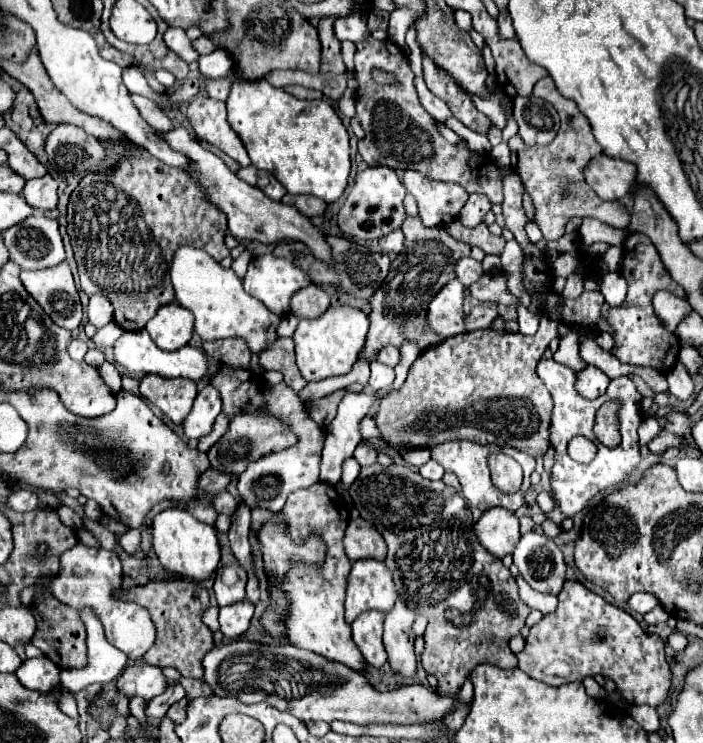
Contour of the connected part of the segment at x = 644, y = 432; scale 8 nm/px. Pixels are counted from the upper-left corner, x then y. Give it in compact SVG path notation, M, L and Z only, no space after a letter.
M642 422L640 424L640 428L638 428L638 436L640 436L640 442L646 446L654 436L658 436L660 434L660 426L658 426L658 422Z

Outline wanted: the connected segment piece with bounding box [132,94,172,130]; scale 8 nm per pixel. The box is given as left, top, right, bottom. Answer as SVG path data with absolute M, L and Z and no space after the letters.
M132 94L132 100L134 100L136 108L140 110L140 116L142 116L150 126L154 126L156 130L170 130L170 128L172 128L172 120L168 118L168 114L166 114L162 108L154 106L154 102L150 102L148 98L138 96L138 94L136 94L136 96Z

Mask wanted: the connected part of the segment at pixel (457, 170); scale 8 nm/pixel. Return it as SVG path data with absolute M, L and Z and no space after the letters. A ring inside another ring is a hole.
M372 36L364 42L356 44L356 78L358 78L358 90L356 90L356 116L354 120L364 128L366 136L358 142L358 152L364 158L368 166L390 166L398 170L416 170L432 180L450 180L460 184L468 194L478 192L486 194L492 204L502 204L502 182L498 166L484 158L474 154L468 148L466 140L460 140L458 144L452 144L440 136L440 132L434 126L434 118L426 114L426 110L418 102L416 88L412 84L414 74L410 70L410 64L402 50L394 46L394 42L386 40L374 40ZM382 68L388 72L394 72L400 78L400 88L394 86L378 86L370 70ZM472 158L478 158L476 164L472 164Z

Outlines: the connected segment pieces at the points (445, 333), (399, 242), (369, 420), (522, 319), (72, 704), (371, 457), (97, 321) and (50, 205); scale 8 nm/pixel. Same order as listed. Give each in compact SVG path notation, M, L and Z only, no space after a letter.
M458 280L448 282L428 304L426 328L438 334L442 340L466 332L462 302L464 302L464 286Z
M394 230L386 238L380 238L380 246L382 246L384 252L400 252L402 246L404 246L402 230Z
M364 416L364 418L360 420L360 434L362 434L362 440L378 438L378 428L376 428L372 416Z
M518 306L518 326L520 326L520 332L524 332L524 334L534 334L534 332L538 330L540 318L542 318L542 312L530 314L528 308Z
M63 690L58 699L58 706L60 706L60 710L64 714L68 714L74 720L78 720L78 708L76 708L76 701L72 693Z
M360 442L358 448L354 450L354 458L360 466L370 466L376 462L376 450L372 446L372 442Z
M94 294L94 296L90 298L90 304L88 304L88 318L90 318L90 322L92 322L96 328L106 326L106 324L110 324L110 322L114 320L112 306L110 306L110 302L108 302L106 296Z
M46 174L36 180L26 180L22 194L34 210L54 210L58 204L56 190L58 190L56 180L50 174Z

